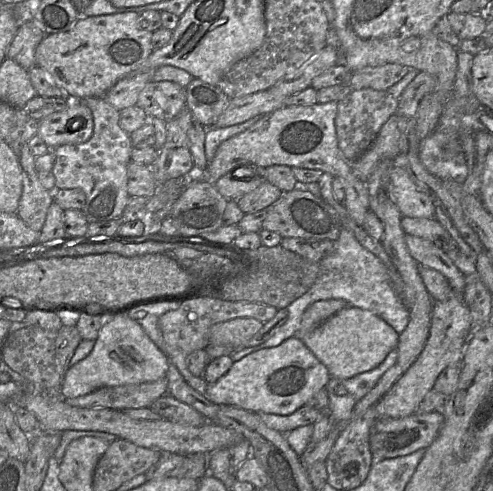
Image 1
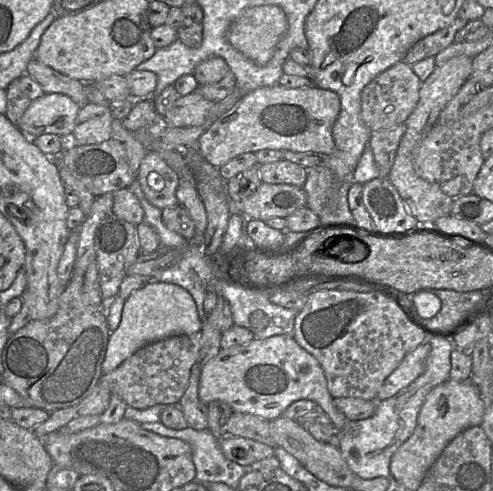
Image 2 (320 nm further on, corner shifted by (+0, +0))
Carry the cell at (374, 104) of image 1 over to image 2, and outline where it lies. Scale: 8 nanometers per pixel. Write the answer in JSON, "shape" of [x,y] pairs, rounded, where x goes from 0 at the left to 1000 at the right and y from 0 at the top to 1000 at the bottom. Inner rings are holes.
{"shape":[[[817,124],[803,128],[789,141],[771,149],[734,181],[730,230],[734,246],[755,269],[819,253],[848,212],[856,169],[858,167],[836,143],[834,132]]]}

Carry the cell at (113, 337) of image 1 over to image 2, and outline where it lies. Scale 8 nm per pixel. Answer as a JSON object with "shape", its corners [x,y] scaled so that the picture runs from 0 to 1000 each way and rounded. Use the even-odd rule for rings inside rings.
{"shape":[[[318,574],[270,593],[254,611],[245,656],[239,668],[225,676],[219,692],[213,731],[207,739],[207,762],[219,762],[243,745],[258,729],[276,719],[282,711],[325,692],[349,684],[385,682],[408,674],[412,656],[404,644],[398,617],[389,601],[357,578]]]}

